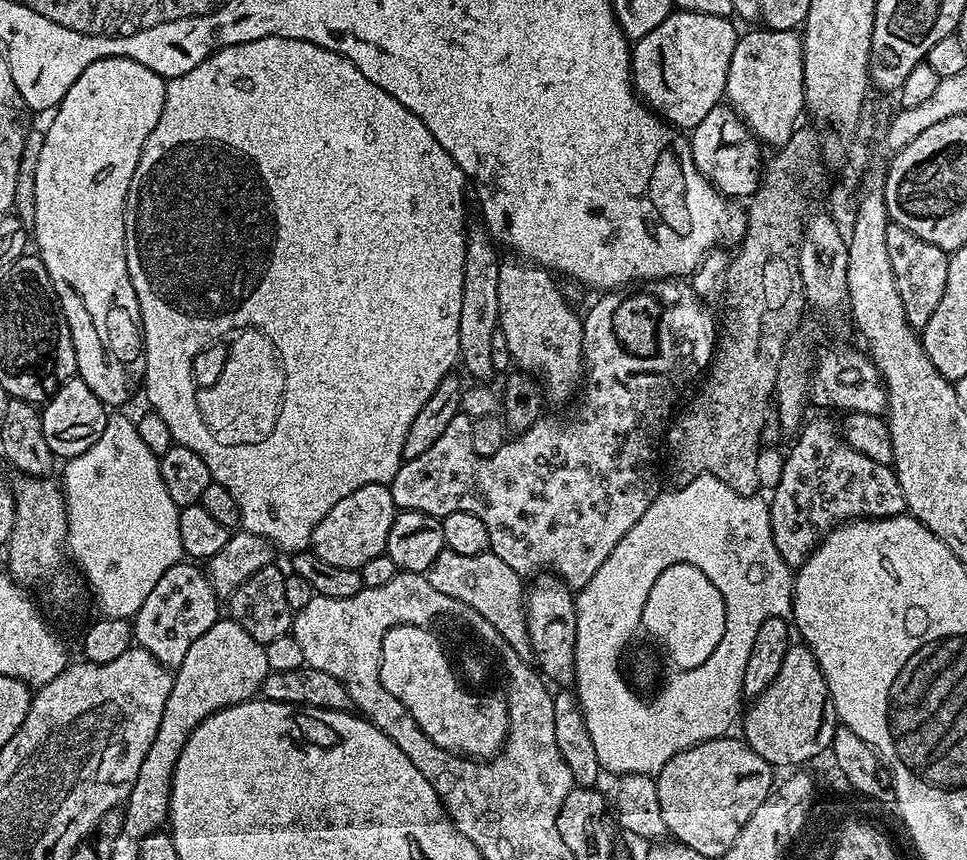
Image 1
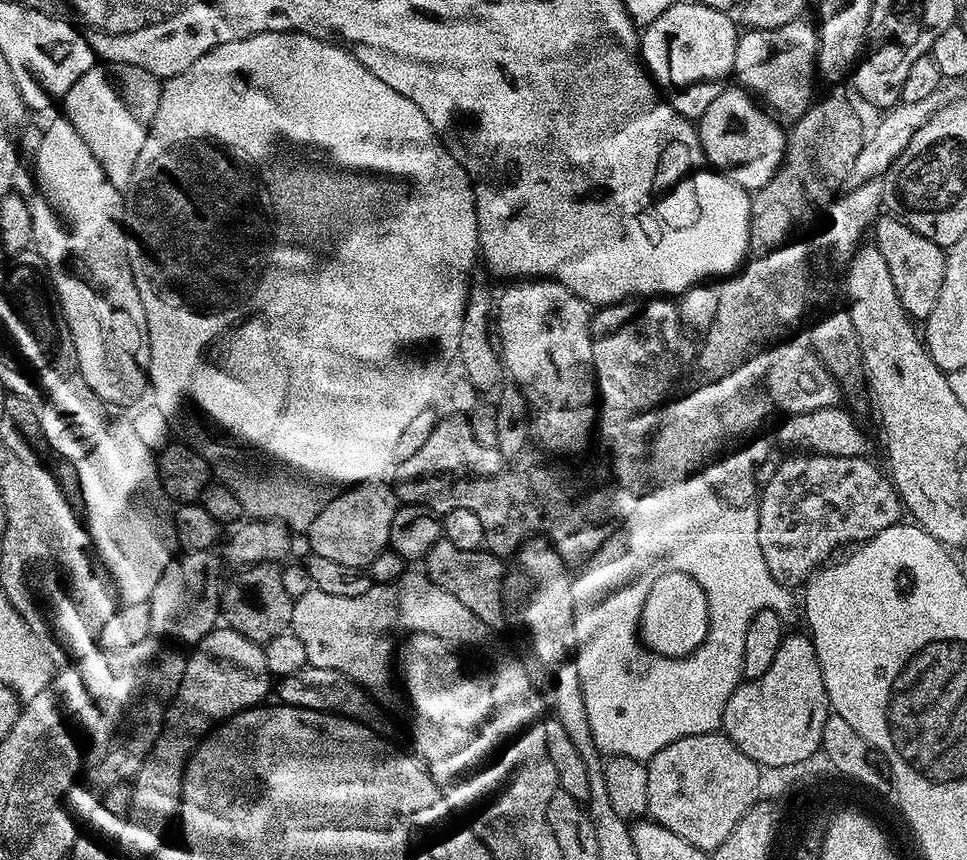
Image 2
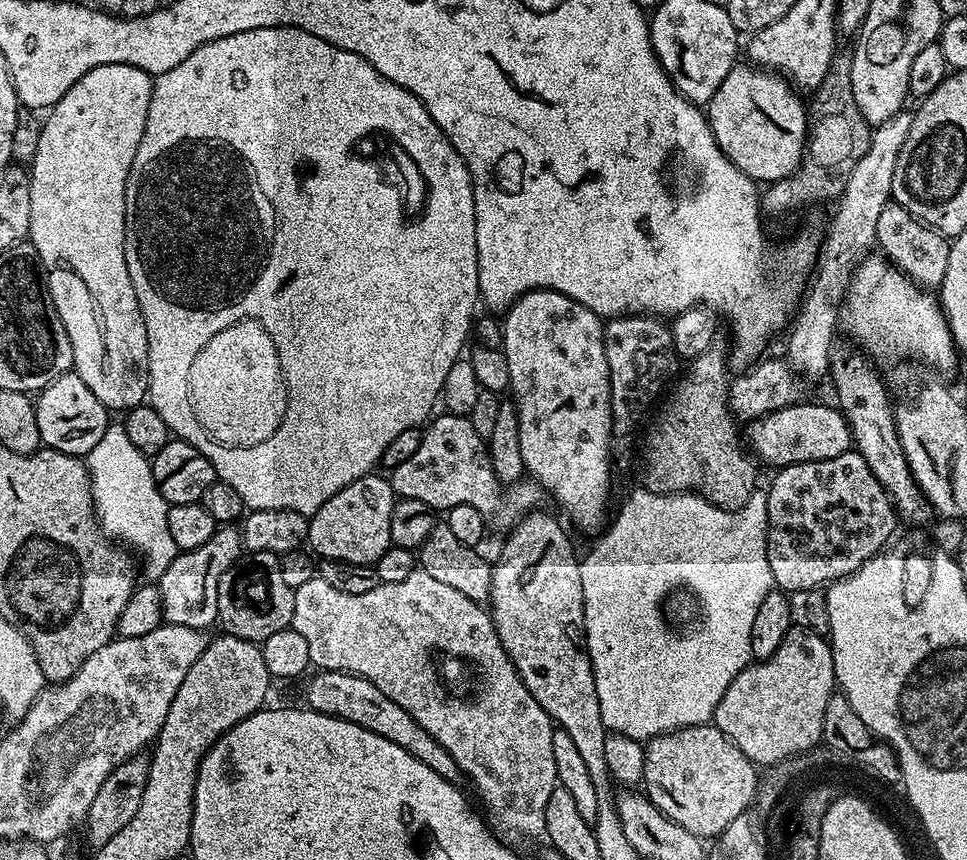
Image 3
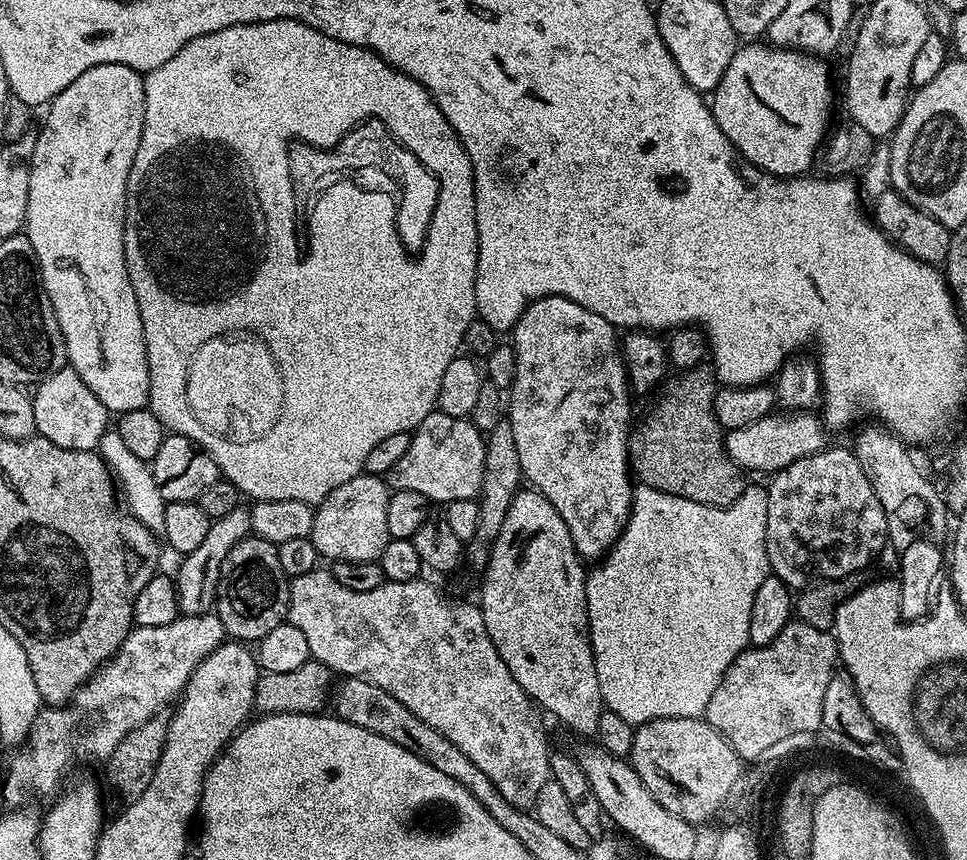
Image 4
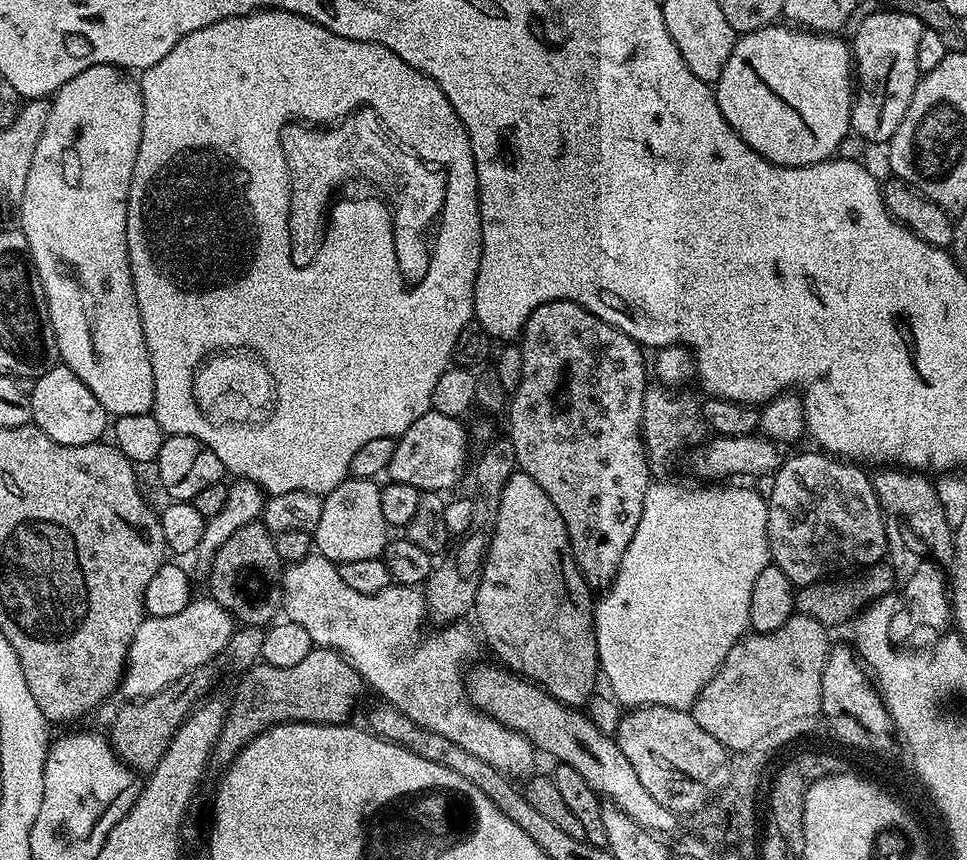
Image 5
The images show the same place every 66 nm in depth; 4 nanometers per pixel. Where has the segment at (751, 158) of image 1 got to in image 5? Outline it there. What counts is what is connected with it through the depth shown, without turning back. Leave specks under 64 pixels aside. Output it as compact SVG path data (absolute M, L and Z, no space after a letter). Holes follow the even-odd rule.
M784 22L769 24L767 28L759 28L753 32L743 33L737 39L734 50L722 70L722 74L716 80L714 85L716 101L720 107L722 118L762 158L766 158L771 164L777 164L779 168L809 168L811 164L817 164L823 160L831 160L837 155L840 143L847 136L850 136L852 126L852 101L854 99L854 57L850 51L849 45L836 34L825 34L822 32L810 32L799 26L789 26Z

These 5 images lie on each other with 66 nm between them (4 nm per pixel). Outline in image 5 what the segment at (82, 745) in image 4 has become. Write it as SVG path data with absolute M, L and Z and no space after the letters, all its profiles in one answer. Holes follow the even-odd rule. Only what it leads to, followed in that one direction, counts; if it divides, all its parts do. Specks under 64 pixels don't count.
M211 598L193 599L186 610L170 614L170 618L148 616L140 623L138 630L134 630L128 651L128 666L124 669L119 691L125 692L132 702L158 694L190 670L212 664L215 656L219 657L228 647L233 631L232 615Z

